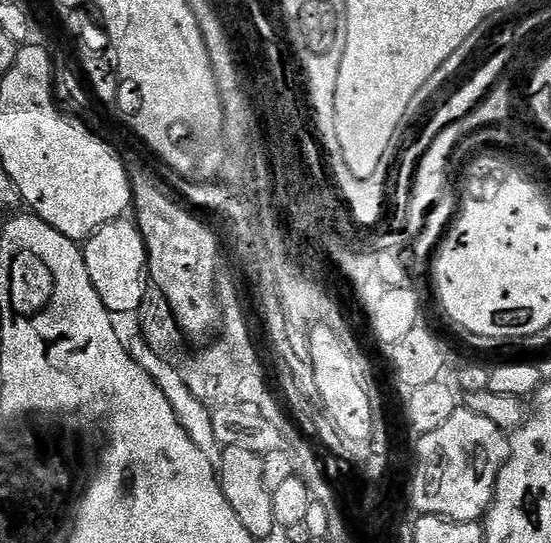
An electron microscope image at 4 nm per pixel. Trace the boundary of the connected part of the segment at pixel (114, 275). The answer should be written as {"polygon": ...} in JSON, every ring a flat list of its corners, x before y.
{"polygon":[[128,219,106,223,83,242,82,252,86,271,90,271,90,283,94,283,94,291,98,291,98,299,102,299,109,313,136,313,150,285,148,252,138,226]]}

